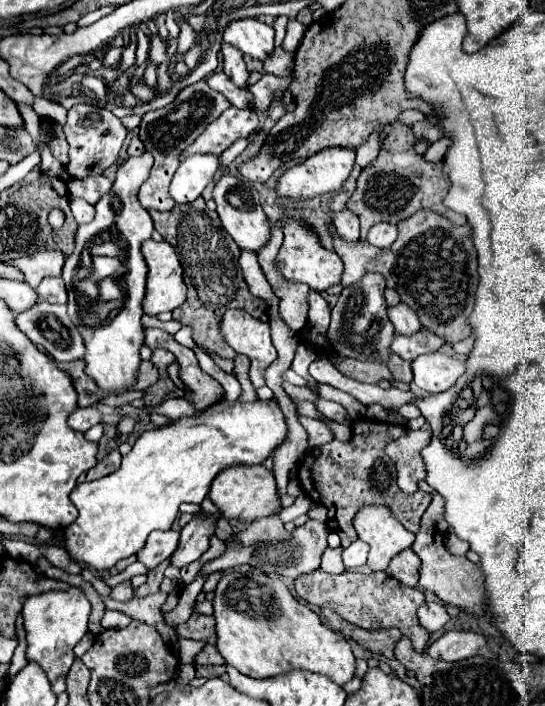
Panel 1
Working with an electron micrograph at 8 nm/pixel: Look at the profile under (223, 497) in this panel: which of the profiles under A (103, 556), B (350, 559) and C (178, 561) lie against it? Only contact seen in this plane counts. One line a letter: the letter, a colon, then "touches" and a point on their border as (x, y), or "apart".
A: touches (230, 466)
B: apart
C: touches (214, 504)

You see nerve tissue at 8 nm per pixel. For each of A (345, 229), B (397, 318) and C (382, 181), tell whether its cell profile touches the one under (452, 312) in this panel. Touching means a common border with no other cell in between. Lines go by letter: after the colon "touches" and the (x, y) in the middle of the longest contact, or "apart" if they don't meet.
A: touches (343, 239)
B: touches (414, 311)
C: touches (433, 212)

